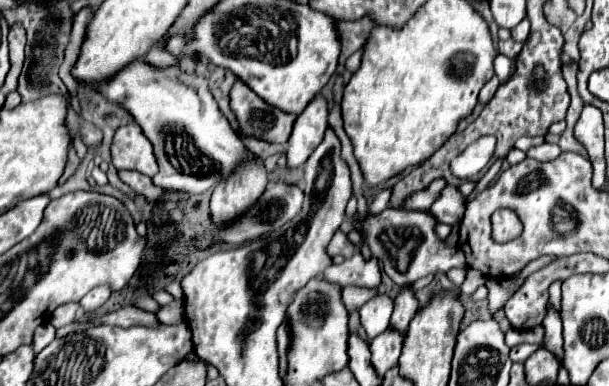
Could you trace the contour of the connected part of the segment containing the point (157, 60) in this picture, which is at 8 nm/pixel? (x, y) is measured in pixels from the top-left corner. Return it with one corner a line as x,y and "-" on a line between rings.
152,46
144,58
146,58
146,62
150,62
154,66
172,66
178,62
178,60
170,58
170,54
166,54
166,50
158,50
158,46

